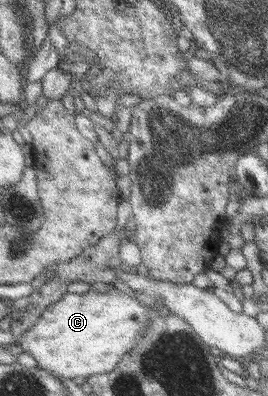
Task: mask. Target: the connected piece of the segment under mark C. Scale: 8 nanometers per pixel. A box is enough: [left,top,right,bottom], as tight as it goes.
[18,290,150,380]

